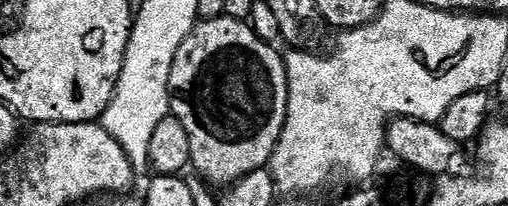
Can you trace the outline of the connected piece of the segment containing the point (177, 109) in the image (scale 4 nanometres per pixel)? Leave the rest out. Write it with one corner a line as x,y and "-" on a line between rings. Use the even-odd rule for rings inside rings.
221,16
215,20
203,20
194,25
194,28
184,38
180,50
176,50
176,58
172,62
172,74
168,78
170,87
170,111
188,130
188,146
190,147
190,163
193,171
197,173
203,181
211,185
222,184
229,186
242,180
248,173
254,172
257,168
266,168
274,156
274,148
278,144
278,139
282,133
282,127
286,121
286,107
288,106
288,82
286,81
286,61
283,53
276,50
273,43
266,43
261,40
251,25
244,20
234,20
230,16

